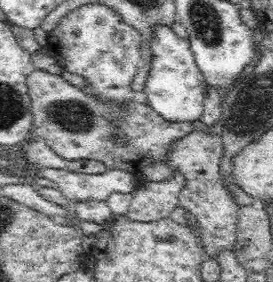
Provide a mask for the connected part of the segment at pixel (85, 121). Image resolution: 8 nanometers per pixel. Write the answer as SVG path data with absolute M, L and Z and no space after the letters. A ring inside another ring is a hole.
M37 68L27 76L27 87L32 103L30 111L33 115L34 135L47 142L53 153L69 162L82 159L99 161L107 169L121 169L131 174L141 174L147 166L165 162L167 153L170 152L175 142L193 132L191 122L171 122L155 113L142 93L138 98L127 101L123 106L118 106L118 104L112 104L112 100L87 95L87 88L79 89L72 86L61 75L51 74L50 71ZM117 134L122 135L125 146L115 143L114 136Z

